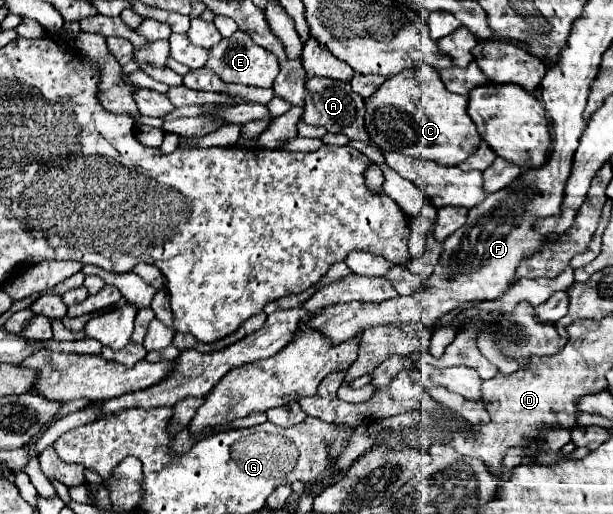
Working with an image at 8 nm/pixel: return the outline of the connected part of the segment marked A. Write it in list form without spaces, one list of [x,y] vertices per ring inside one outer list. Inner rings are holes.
[[[312,77],[306,81],[306,89],[308,89],[308,95],[304,99],[302,121],[306,121],[308,125],[320,125],[328,133],[344,133],[348,139],[360,139],[366,143],[370,141],[364,129],[364,121],[362,121],[364,111],[366,111],[364,99],[356,95],[348,83],[326,79],[326,77]]]

